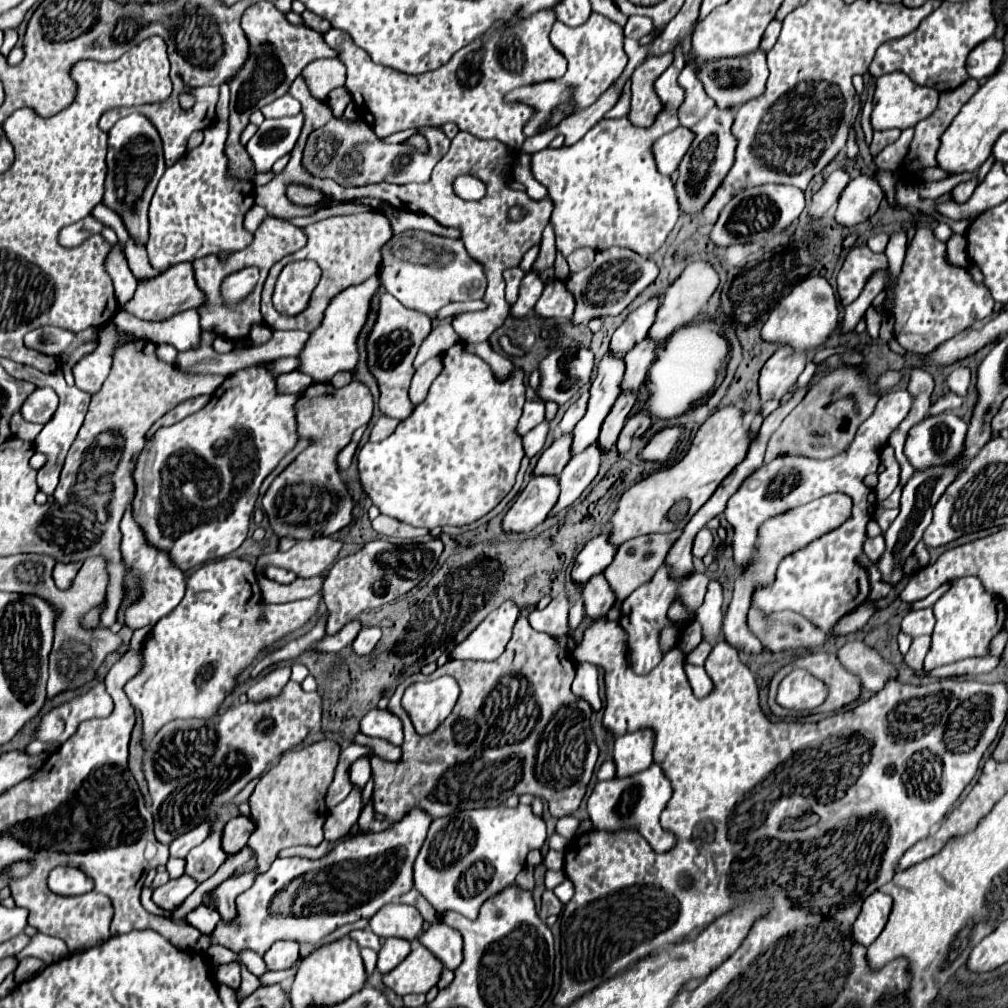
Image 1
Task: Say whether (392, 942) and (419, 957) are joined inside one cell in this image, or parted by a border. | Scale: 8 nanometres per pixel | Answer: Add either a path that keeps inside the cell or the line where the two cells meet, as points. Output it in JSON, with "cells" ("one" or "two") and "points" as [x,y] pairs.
{"cells":"two","points":[[382,974],[388,973],[390,970],[395,969],[397,965],[400,965],[401,961],[406,959],[407,955],[411,952],[413,943]]}

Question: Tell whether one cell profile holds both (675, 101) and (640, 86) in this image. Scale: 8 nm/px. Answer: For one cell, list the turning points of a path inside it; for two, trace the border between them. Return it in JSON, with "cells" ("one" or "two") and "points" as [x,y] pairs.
{"cells":"two","points":[[663,108],[659,96],[655,93],[653,83],[672,63],[674,59],[672,52]]}

